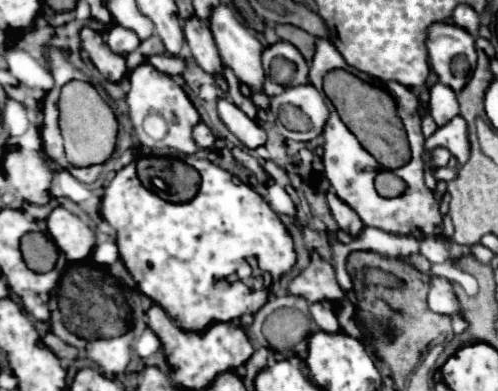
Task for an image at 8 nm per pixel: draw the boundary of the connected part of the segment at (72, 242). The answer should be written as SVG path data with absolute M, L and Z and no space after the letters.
M55 207L47 217L47 233L69 261L85 259L95 247L95 233L63 207Z

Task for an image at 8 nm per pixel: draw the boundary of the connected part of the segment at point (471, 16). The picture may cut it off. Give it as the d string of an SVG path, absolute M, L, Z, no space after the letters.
M457 5L455 11L453 11L453 21L455 25L467 29L473 37L477 37L477 29L479 29L479 17L477 17L477 11L469 5Z

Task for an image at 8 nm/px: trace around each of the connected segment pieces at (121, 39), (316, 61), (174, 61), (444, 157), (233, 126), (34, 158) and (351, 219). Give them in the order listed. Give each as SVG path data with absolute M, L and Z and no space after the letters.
M115 25L109 33L107 33L107 45L109 45L109 49L113 51L113 53L117 53L117 55L129 55L131 51L135 51L137 47L139 47L139 37L133 33L133 31L129 31L129 29L121 29L119 25Z
M317 39L315 43L315 55L313 55L313 61L311 61L311 67L309 67L309 83L314 87L317 87L319 91L322 90L323 75L329 71L329 69L345 69L360 79L380 85L380 81L369 76L366 73L358 72L353 67L345 63L345 59L341 57L341 53L337 53L337 49L333 47L333 43L329 39Z
M153 55L147 59L155 69L159 69L161 73L167 75L181 75L183 73L183 59L181 57L163 57L163 55Z
M437 147L431 153L431 161L433 161L435 167L445 167L447 161L449 161L449 157L451 157L451 153L447 149L443 149L443 147Z
M221 97L217 101L217 111L221 121L227 125L227 129L249 149L255 149L259 145L263 145L267 141L265 131L253 121L249 119L235 103L231 103L229 99Z
M11 151L3 159L1 169L25 201L35 205L49 203L51 169L43 163L41 155L31 151Z
M333 191L327 193L327 205L329 205L331 215L333 215L333 219L337 221L339 229L343 229L345 233L349 233L351 237L357 237L357 235L361 233L361 229L363 229L361 219L359 219L357 213L355 213L349 205L345 205L345 201L341 201Z

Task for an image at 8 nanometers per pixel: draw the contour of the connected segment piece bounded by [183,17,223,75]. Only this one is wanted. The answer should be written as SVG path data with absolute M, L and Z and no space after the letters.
M191 17L191 19L183 21L183 31L185 31L185 39L187 39L187 51L195 57L197 65L203 71L207 71L209 75L221 75L223 61L217 53L209 27L205 23L201 23L197 17Z

